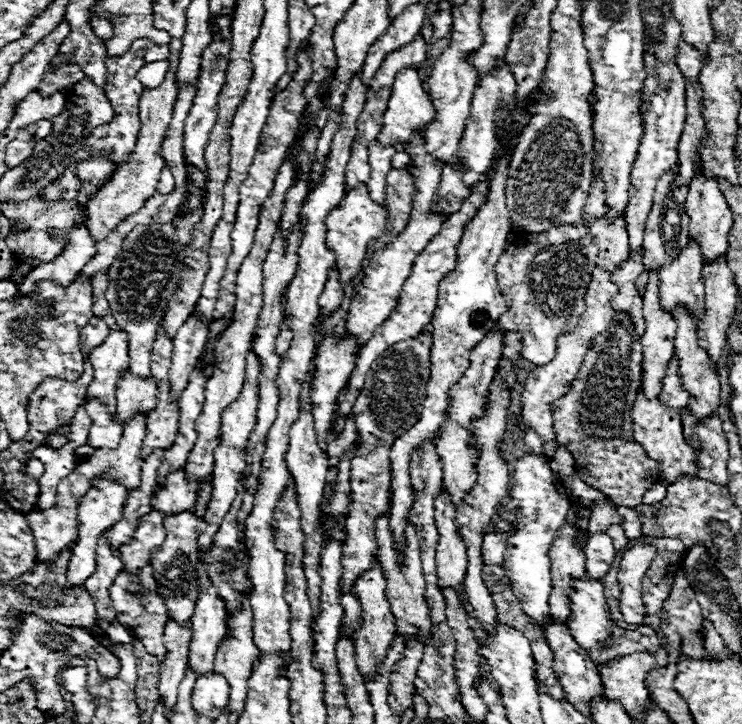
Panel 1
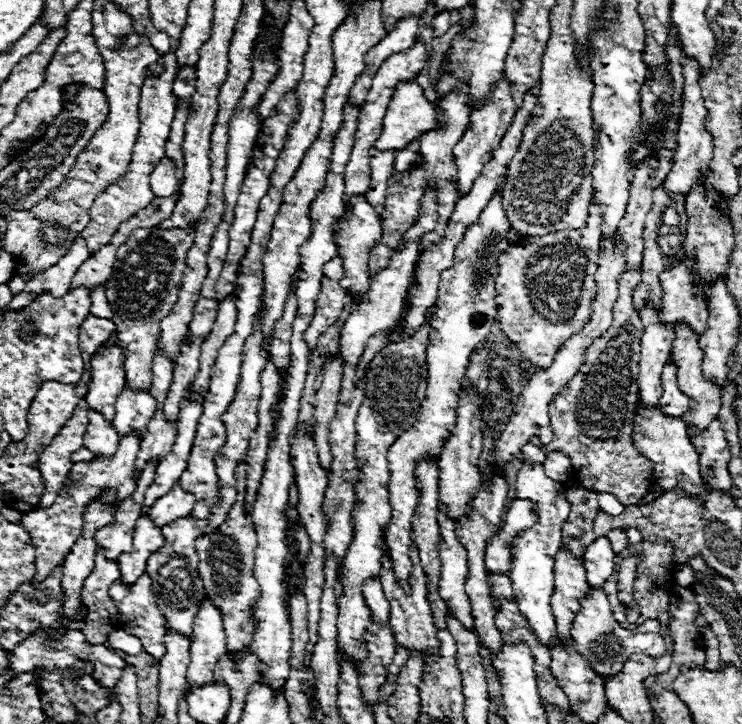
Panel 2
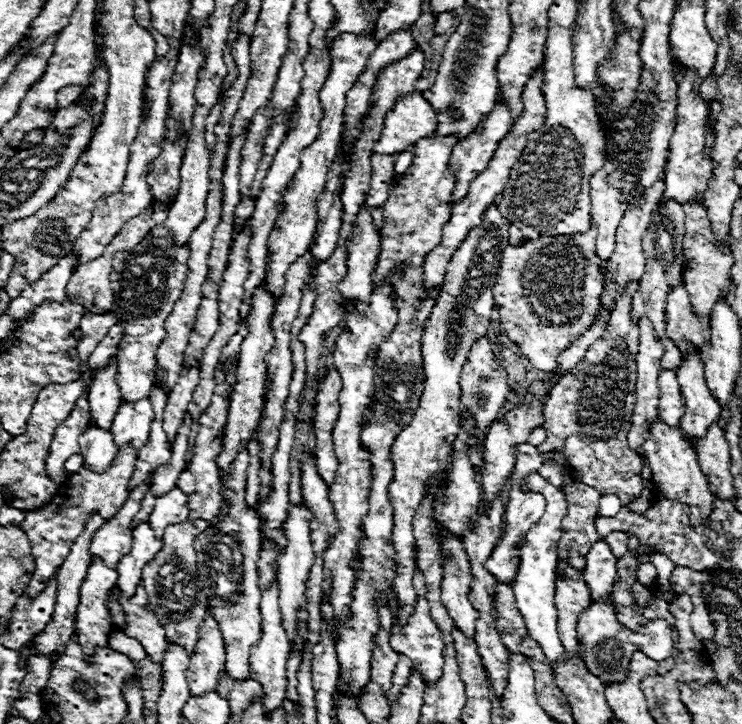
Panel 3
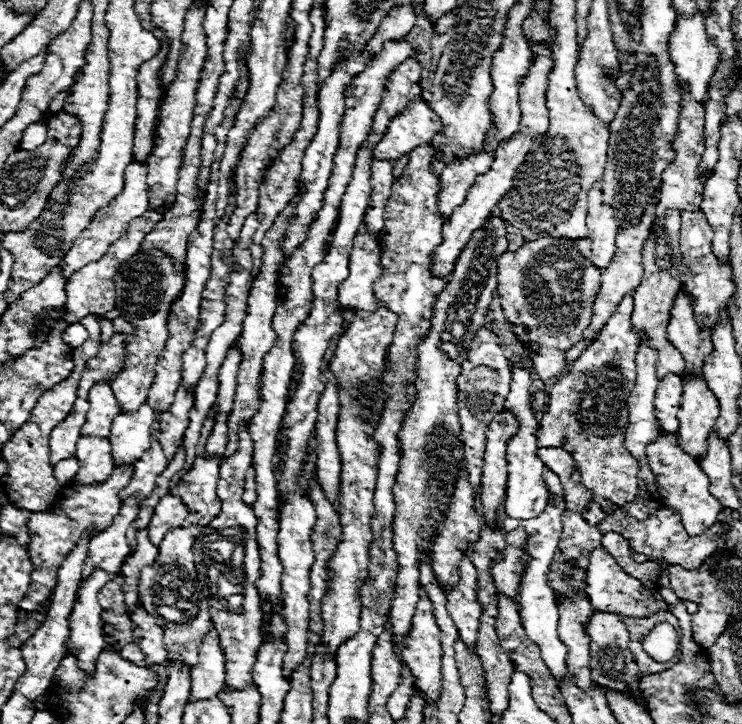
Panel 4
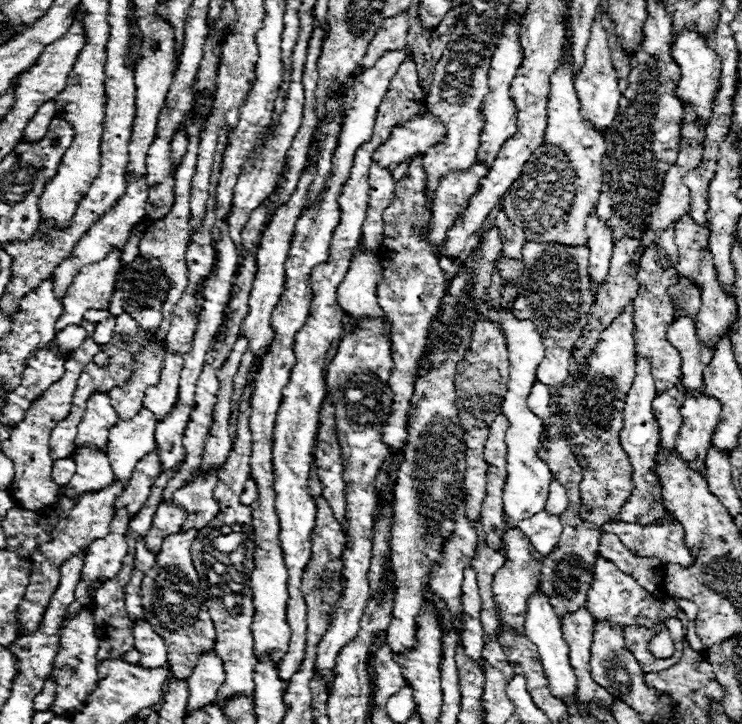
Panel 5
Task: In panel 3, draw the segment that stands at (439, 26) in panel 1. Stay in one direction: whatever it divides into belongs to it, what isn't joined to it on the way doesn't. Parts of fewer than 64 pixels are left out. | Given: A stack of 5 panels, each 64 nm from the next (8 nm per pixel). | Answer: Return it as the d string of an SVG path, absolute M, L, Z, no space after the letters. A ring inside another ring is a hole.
M444 12L444 14L438 14L436 16L436 22L434 22L434 32L436 34L444 34L450 26L456 24L456 18L450 14L450 12Z

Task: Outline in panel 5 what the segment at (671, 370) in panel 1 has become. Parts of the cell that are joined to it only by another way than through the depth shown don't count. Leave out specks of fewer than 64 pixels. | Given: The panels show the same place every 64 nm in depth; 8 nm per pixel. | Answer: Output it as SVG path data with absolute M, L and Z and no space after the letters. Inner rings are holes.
M680 382L668 388L668 392L658 392L652 402L654 418L660 424L660 444L666 450L674 448L674 440L682 426L682 416L680 416L682 402L684 402L684 392Z

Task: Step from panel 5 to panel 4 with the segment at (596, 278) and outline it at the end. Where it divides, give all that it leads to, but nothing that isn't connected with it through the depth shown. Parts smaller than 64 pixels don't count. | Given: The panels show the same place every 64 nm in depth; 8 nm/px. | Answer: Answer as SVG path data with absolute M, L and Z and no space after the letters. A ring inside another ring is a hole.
M600 184L592 186L588 194L588 236L592 238L592 262L604 270L614 256L614 236L620 224L614 218L616 210L610 204L602 204Z

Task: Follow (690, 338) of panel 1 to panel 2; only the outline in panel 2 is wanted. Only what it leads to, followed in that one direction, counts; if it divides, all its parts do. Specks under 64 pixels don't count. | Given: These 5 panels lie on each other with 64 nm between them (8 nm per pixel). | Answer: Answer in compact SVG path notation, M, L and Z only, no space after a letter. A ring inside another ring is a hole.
M678 322L678 326L676 326L676 340L672 342L672 360L678 366L678 386L690 398L690 408L682 416L682 420L686 424L696 426L698 430L704 430L714 418L718 418L718 412L720 412L720 386L704 378L704 374L702 374L704 352L698 348L698 338L686 322Z

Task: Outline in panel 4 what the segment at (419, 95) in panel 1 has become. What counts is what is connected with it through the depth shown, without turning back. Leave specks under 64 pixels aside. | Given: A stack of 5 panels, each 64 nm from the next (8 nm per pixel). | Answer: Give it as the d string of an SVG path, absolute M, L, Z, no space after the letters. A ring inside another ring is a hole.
M416 100L404 112L400 112L392 124L388 124L384 140L380 140L380 144L374 148L374 158L394 162L400 156L410 154L416 146L428 144L440 130L440 118L432 112L432 108L428 108L424 100Z

